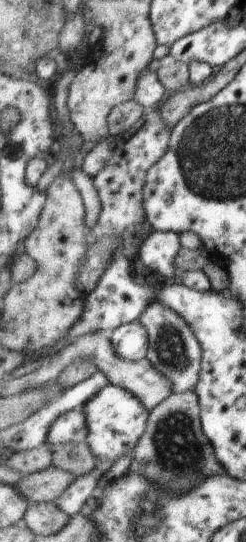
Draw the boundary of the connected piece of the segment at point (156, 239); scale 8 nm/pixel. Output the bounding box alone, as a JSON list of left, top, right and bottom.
[141,230,181,280]

